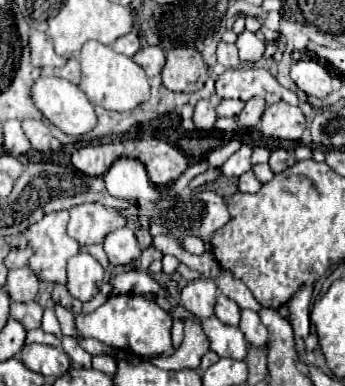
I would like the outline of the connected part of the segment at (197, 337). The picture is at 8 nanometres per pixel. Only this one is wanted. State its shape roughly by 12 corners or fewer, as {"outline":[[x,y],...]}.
{"outline":[[184,322],[184,342],[174,354],[138,358],[116,350],[116,360],[150,362],[164,370],[198,368],[210,350],[202,328]]}

